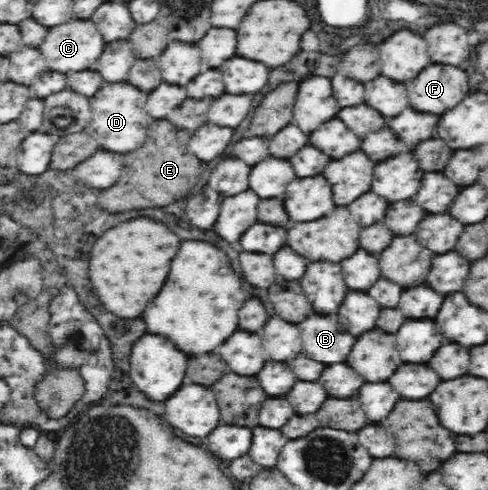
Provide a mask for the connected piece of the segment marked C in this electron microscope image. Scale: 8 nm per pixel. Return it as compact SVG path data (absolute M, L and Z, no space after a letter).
M74 20L50 28L40 52L52 70L80 72L90 68L104 50L104 40L90 20Z

